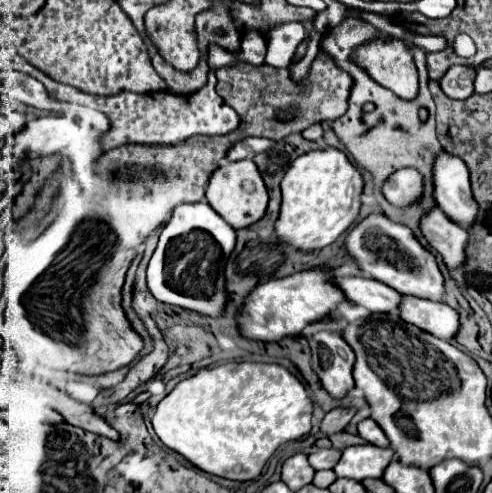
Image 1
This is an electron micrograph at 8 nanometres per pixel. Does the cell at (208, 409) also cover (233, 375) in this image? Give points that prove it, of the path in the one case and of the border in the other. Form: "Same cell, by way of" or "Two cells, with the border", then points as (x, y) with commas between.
Same cell, by way of (224, 394)

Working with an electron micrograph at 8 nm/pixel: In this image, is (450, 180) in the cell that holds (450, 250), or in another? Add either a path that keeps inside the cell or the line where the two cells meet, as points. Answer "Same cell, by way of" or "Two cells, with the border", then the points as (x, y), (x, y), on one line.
Two cells, with the border (437, 208), (440, 208), (450, 219), (452, 219), (454, 223), (458, 223), (458, 225), (470, 229)

